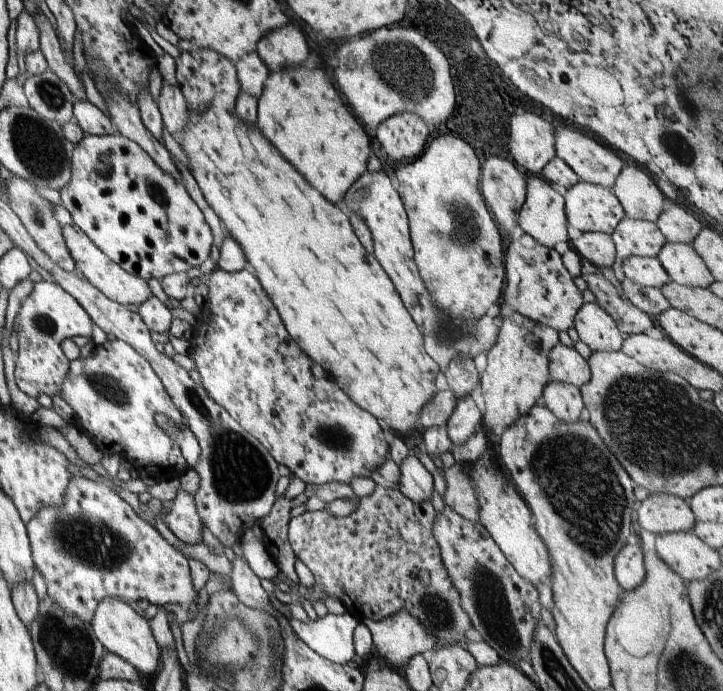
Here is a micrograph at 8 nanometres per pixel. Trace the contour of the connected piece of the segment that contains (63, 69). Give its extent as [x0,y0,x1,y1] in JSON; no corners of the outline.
[33,12,86,100]

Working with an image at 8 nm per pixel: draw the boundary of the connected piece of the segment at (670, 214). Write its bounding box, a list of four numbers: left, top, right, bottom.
[657,201,703,244]

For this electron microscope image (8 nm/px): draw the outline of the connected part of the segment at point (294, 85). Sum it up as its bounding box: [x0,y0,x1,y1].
[257,66,370,202]

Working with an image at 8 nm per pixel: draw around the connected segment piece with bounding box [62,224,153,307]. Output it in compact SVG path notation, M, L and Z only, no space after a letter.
M67 226L62 227L62 235L66 240L66 246L70 250L70 255L74 260L76 268L80 268L80 272L97 290L100 290L110 300L118 302L126 307L131 304L140 306L142 302L150 300L152 292L148 286L146 280L142 280L137 275L127 274L118 264L115 264L103 254L98 246L94 245L94 242L90 241L90 238L78 229L78 226Z

